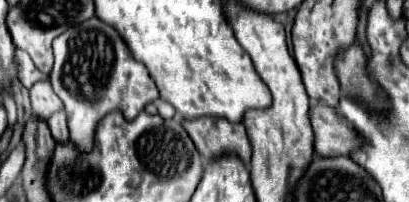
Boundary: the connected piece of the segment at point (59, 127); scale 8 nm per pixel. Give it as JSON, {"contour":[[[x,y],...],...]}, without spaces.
{"contour":[[[59,112],[55,116],[51,116],[49,120],[49,130],[53,134],[53,138],[59,144],[65,144],[69,140],[69,130],[67,130],[67,120],[65,120],[65,112]]]}

